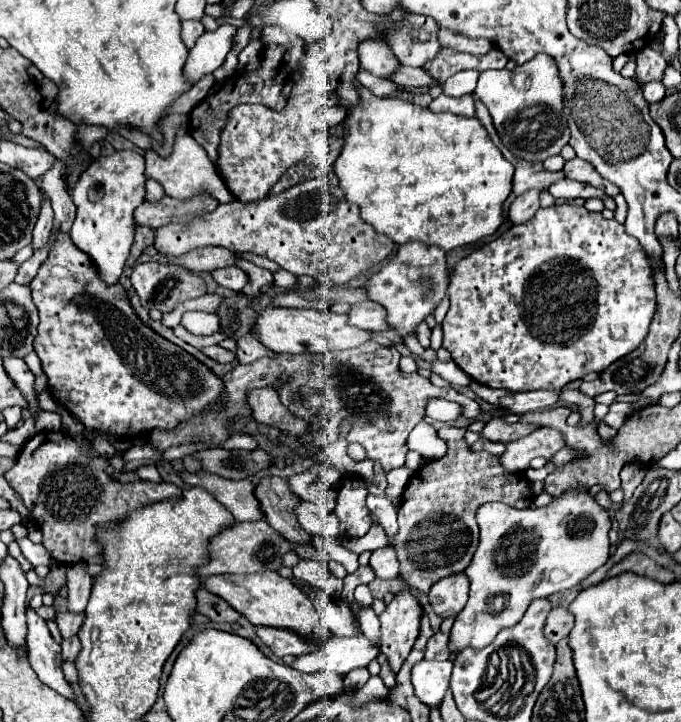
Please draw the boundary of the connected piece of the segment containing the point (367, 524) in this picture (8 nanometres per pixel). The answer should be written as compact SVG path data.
M347 474L341 480L334 514L339 518L339 528L346 536L361 537L371 528L373 516L365 506L367 488L357 474Z

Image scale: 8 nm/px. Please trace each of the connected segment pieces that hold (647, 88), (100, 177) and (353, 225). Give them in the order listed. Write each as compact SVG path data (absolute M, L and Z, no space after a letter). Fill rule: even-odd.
M649 82L643 86L645 98L649 98L649 102L659 102L665 98L665 86L661 82Z
M119 150L111 156L99 156L79 176L71 198L77 206L77 218L71 226L73 244L85 252L97 266L107 284L115 284L123 272L125 260L135 238L135 208L145 202L145 160L133 150Z
M311 178L289 190L283 190L277 196L269 196L259 202L243 204L239 200L233 200L229 204L219 204L213 212L209 212L197 220L191 220L189 224L161 226L155 230L153 246L163 256L181 256L181 254L191 252L193 248L201 248L201 246L221 246L235 254L251 252L251 254L259 254L259 256L265 256L265 258L277 262L283 270L287 270L295 276L313 276L319 284L343 286L343 284L351 282L353 278L361 276L363 272L371 270L373 266L381 264L387 258L387 254L393 252L395 242L391 238L387 238L385 234L375 232L369 224L365 224L359 218L357 204L349 204L345 200L341 188L329 186L323 178Z

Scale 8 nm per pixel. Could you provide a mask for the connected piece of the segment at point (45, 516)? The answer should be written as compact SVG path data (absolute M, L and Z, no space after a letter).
M39 432L21 450L15 466L5 472L5 480L21 494L25 506L35 516L41 532L43 546L61 564L85 562L101 556L101 544L97 540L97 526L105 522L119 522L129 512L143 506L181 498L181 490L175 484L133 482L131 494L119 494L121 484L105 474L107 460L97 452L87 456L75 440L63 432Z

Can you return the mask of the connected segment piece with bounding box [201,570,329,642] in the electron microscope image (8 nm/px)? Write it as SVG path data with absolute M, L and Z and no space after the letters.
M263 570L263 572L245 574L245 576L241 576L241 574L215 574L211 578L203 578L201 586L205 590L221 596L225 602L229 602L251 624L289 628L289 630L299 632L301 636L315 640L315 642L325 642L325 638L327 638L329 630L323 624L321 616L315 612L309 596L305 596L297 586L291 584L289 578L283 578L277 572Z

